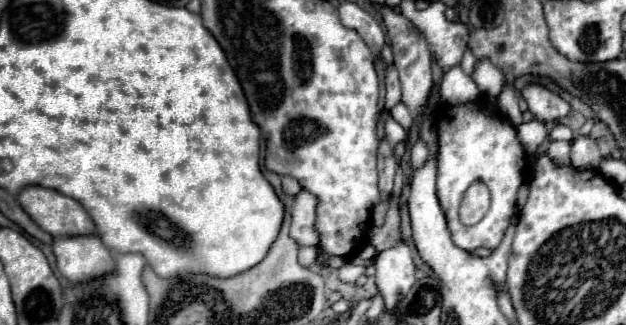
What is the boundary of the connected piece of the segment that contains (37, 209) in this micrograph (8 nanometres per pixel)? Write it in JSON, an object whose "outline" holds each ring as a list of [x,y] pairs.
{"outline":[[[26,185],[18,195],[18,203],[32,217],[32,221],[50,233],[58,235],[82,235],[82,231],[94,231],[94,223],[84,207],[54,189],[40,185]]]}

